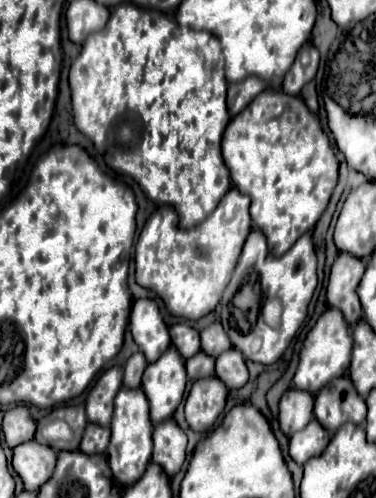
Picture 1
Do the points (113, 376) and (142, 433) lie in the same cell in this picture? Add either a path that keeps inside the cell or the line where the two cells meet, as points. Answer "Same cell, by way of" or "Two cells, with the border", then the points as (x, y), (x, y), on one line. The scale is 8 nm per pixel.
Two cells, with the border (109, 427), (112, 421), (114, 411), (114, 398), (116, 397), (118, 390), (120, 390), (121, 387), (123, 387)

